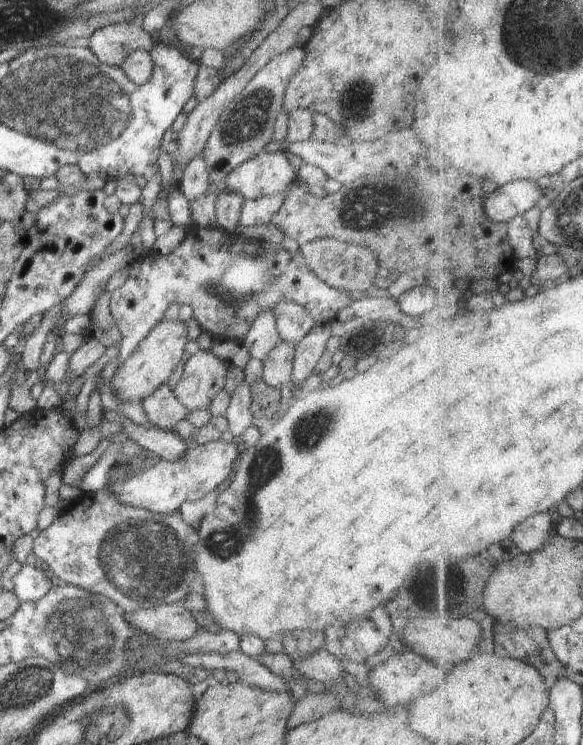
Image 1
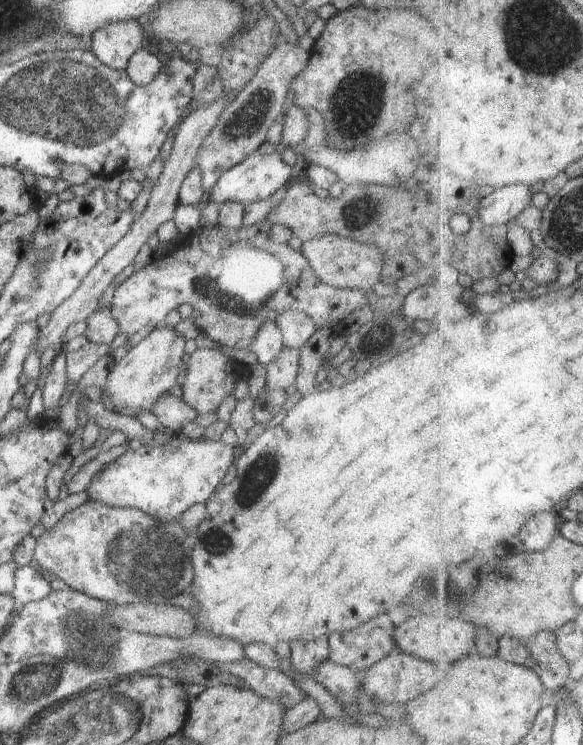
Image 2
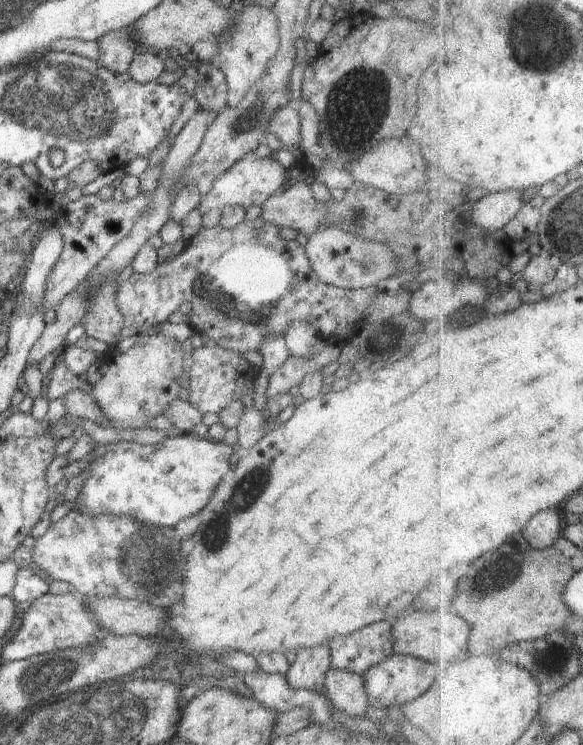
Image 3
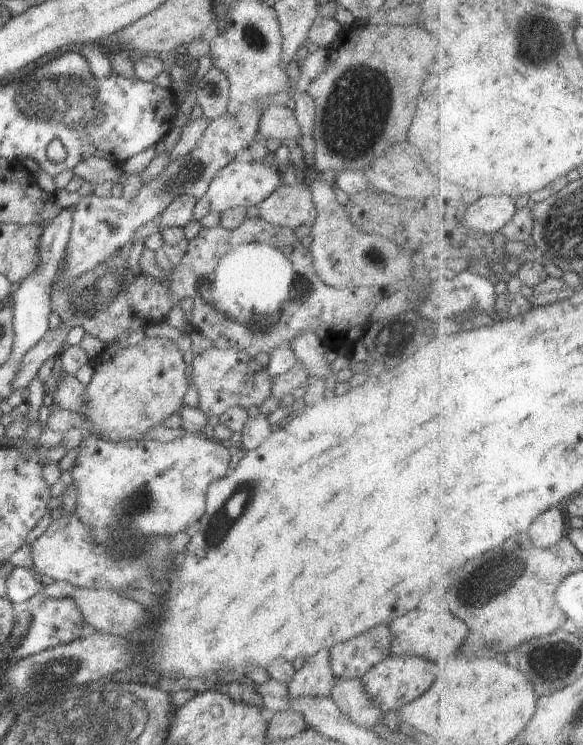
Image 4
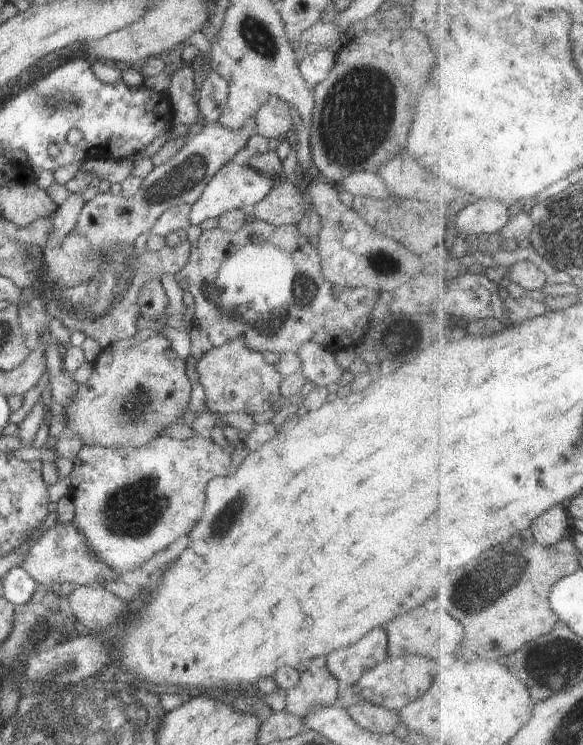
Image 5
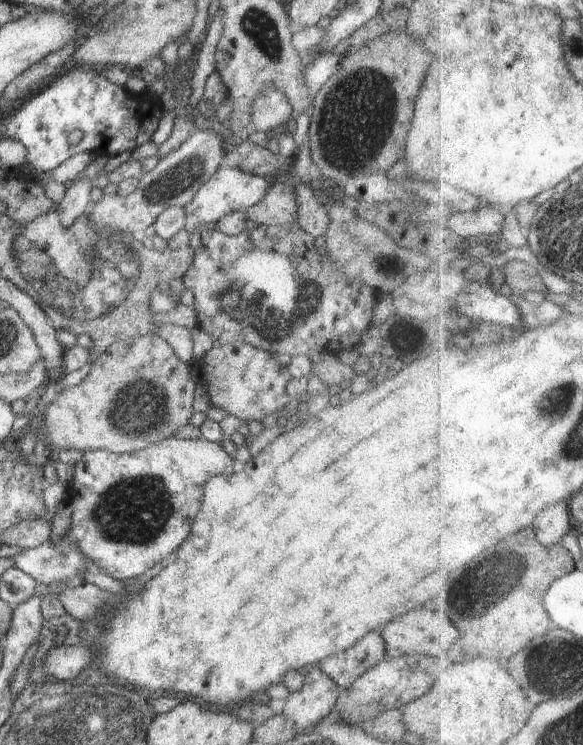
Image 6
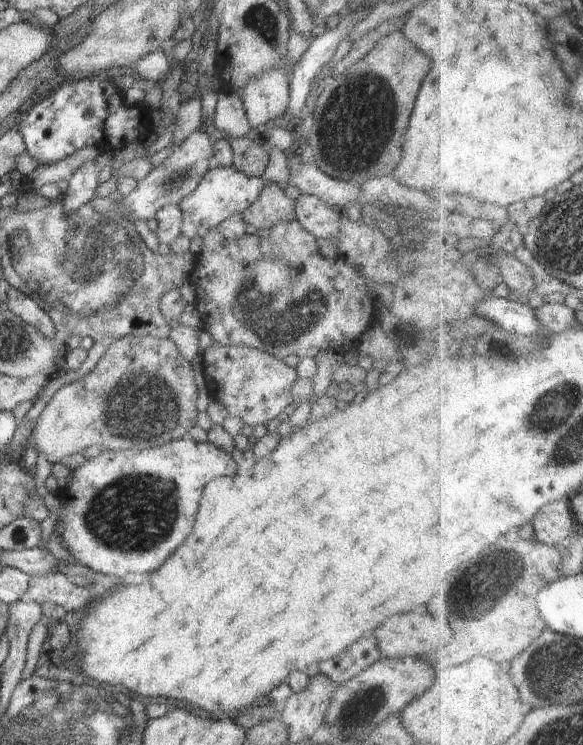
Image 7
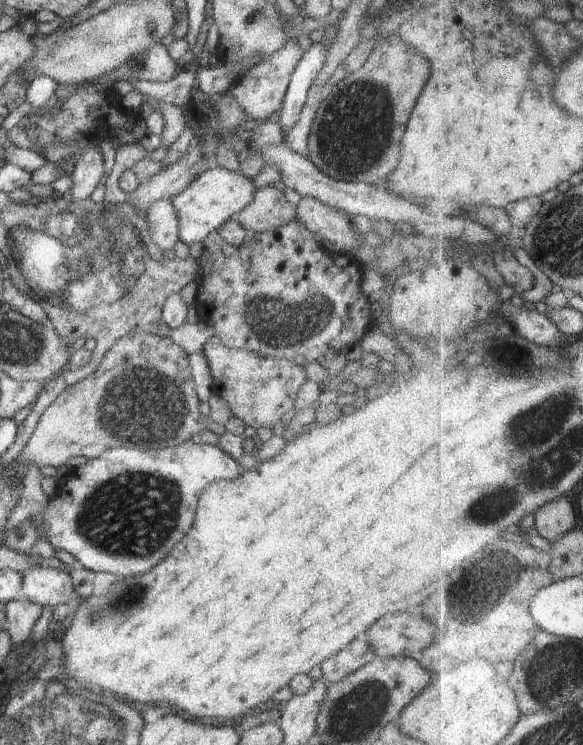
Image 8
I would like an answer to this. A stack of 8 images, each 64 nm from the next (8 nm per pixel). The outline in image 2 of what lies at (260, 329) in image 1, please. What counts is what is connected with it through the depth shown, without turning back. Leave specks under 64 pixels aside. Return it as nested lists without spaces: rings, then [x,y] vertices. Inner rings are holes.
[[[264,322],[256,330],[256,336],[252,338],[248,351],[256,354],[258,361],[265,367],[278,356],[282,356],[284,348],[284,340],[277,325],[274,322]]]

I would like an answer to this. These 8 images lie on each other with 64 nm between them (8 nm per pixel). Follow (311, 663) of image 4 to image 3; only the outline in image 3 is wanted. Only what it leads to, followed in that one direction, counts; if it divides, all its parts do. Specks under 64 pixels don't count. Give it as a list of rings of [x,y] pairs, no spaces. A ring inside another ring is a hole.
[[[322,644],[308,650],[298,650],[296,660],[290,665],[287,684],[292,690],[308,690],[315,693],[325,690],[324,678],[332,668],[329,646]]]

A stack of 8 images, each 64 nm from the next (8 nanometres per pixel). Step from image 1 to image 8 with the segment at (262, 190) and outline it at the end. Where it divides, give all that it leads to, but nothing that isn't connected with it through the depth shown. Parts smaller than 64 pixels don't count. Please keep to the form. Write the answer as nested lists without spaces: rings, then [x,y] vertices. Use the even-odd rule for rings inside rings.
[[[211,165],[211,168],[200,173],[171,200],[179,218],[179,240],[189,247],[196,242],[202,242],[208,234],[218,230],[221,224],[246,208],[252,202],[255,192],[253,179],[242,173]]]

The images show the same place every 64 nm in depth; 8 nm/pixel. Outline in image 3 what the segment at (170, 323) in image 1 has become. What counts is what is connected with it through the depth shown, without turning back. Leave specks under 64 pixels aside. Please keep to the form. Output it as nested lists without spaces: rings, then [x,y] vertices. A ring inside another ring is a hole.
[[[161,333],[150,336],[142,335],[139,341],[126,352],[120,352],[115,347],[111,347],[101,356],[102,377],[93,384],[88,384],[92,400],[94,400],[98,410],[106,416],[106,422],[118,431],[147,428],[150,420],[161,416],[166,412],[168,404],[179,399],[181,389],[186,386],[184,374],[183,350],[181,342],[168,338]]]

